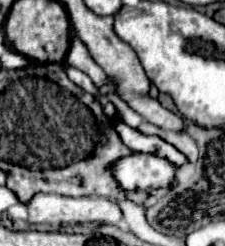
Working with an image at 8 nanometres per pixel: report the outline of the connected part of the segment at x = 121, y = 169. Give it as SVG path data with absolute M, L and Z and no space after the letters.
M133 153L117 161L113 171L123 189L153 189L169 185L177 173L177 167L155 155Z

